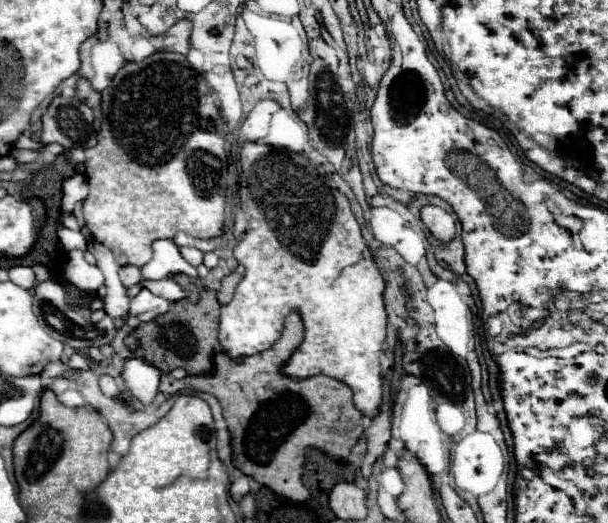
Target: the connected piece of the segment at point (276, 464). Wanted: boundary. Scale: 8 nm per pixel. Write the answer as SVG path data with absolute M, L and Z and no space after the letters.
M290 313L282 337L270 349L254 357L244 357L242 361L230 361L224 353L216 353L214 371L210 375L188 375L178 381L166 373L160 379L160 391L166 395L194 389L218 397L232 433L234 465L274 493L292 501L306 501L310 497L310 491L304 491L302 487L304 451L308 447L322 449L338 463L348 463L354 441L370 425L370 419L354 407L352 389L348 385L326 375L292 379L278 373L290 353L300 345L302 333L304 329L298 313Z

